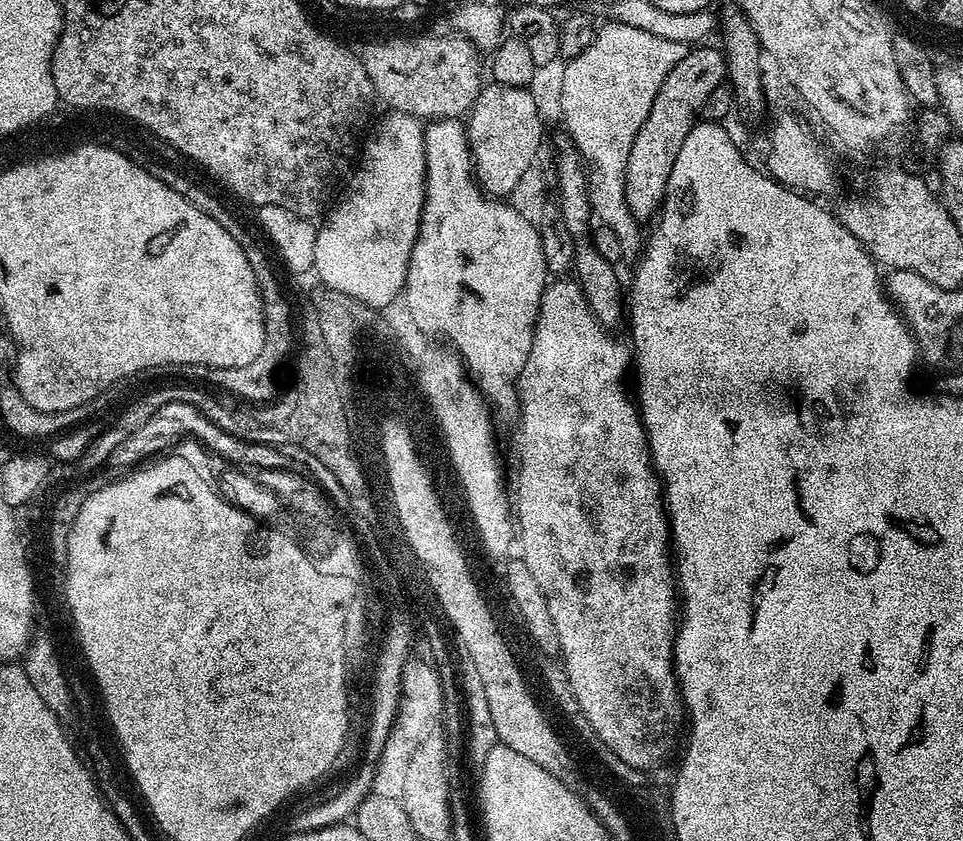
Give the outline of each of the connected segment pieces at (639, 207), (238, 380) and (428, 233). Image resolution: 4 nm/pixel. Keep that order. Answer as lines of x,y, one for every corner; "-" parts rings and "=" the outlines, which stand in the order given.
696,46
688,50
685,56
666,76
658,90
657,97
653,100
653,106
646,115
642,128
634,136
634,144
630,149
630,156
626,163
625,172
625,200
632,214
639,222
651,221
659,213
666,194
666,186
670,182
670,170
674,170
674,161
678,159
678,150
682,150
682,142
686,142
686,134
690,134
692,127
698,122
702,106
706,98
715,88
725,83
728,70
725,54
719,47
=
252,253
248,255
256,284
260,288
260,299
264,301
264,341
262,342
262,354
254,358
241,368
210,368
203,373
205,385
217,384
218,386
227,386
236,388
237,391
245,391
248,396
267,396
271,392
271,371
277,369
287,361
284,355
284,349
288,347
288,315
284,303
281,303
283,295
282,287
276,282
273,268
264,268
263,263
259,261
258,256
=
459,119
431,121
424,129
424,149
426,150
424,209
422,210
420,233
414,242
414,250
410,254
410,262
408,263
408,273
404,279
402,304
410,308
414,321
427,337
441,336
442,339
449,340
456,347
453,348
455,355
463,360
465,369
474,377
476,387
484,393
491,405
494,405
497,409
500,407
504,412
510,411
511,408
513,411
518,404
518,377
528,361
530,346
532,345
532,331
536,325
536,316
540,313
540,299
544,293
546,281
550,276
542,254
542,242
538,238
538,230
513,204
489,196
480,187
472,162
472,147
468,145
468,129

